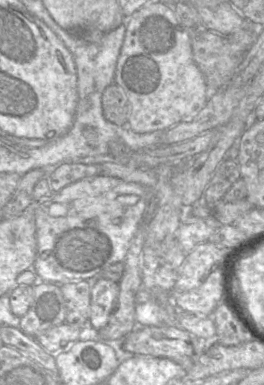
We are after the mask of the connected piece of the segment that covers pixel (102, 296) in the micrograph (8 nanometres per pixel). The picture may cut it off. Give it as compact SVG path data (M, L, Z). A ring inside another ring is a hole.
M95 278L91 286L90 316L87 327L98 331L108 321L119 293L119 284L104 278Z

